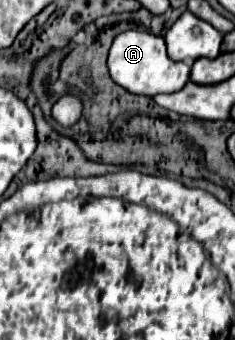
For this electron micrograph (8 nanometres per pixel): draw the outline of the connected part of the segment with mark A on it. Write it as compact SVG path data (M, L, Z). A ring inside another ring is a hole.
M126 31L120 33L110 49L108 69L112 79L128 91L136 95L158 95L158 93L174 93L180 91L190 79L190 65L172 61L166 53L166 41L160 35L140 33L140 31Z

